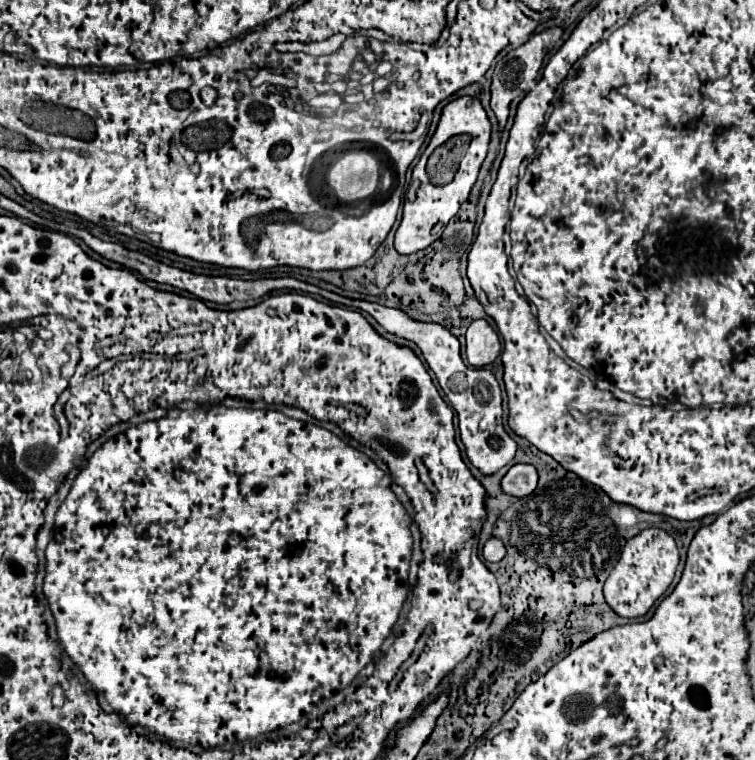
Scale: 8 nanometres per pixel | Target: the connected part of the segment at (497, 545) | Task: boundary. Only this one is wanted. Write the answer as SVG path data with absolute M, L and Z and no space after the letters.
M490 538L486 544L484 544L484 550L482 550L482 556L490 562L500 562L506 554L506 548L504 544L498 540L498 538Z

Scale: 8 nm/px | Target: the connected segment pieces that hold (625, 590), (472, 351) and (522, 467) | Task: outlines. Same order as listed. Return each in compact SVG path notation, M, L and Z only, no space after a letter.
M646 528L624 546L618 564L604 582L604 598L610 608L624 618L644 616L650 606L668 590L670 582L674 580L676 568L678 548L672 536L662 528Z
M474 320L466 332L466 354L468 362L476 368L486 366L498 358L502 344L498 334L490 328L486 320Z
M514 464L504 474L504 478L500 482L500 488L508 496L522 498L522 496L528 496L536 488L536 482L538 482L538 474L536 474L534 466L530 466L530 464Z

